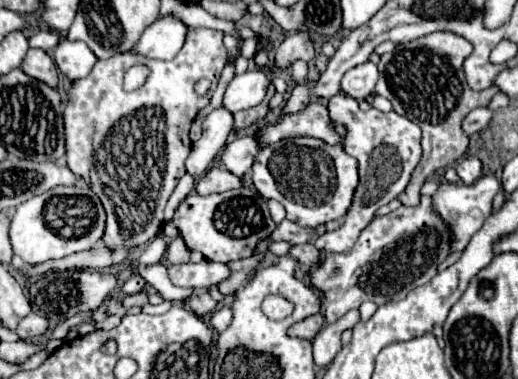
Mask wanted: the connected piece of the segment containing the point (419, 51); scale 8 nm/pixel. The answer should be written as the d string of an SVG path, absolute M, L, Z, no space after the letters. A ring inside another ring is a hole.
M432 32L428 36L422 36L422 38L416 38L412 42L404 42L404 44L398 44L394 52L390 54L384 54L378 62L378 70L380 70L380 78L376 82L376 94L388 98L392 102L392 108L396 114L416 122L420 128L422 128L422 160L420 164L416 166L412 178L410 178L410 184L406 186L406 190L398 196L398 200L404 204L404 206L416 206L420 202L420 186L424 184L424 180L434 174L438 168L444 168L444 166L450 166L454 164L456 160L460 160L468 148L468 136L464 134L462 130L462 120L466 118L468 112L472 112L474 108L478 106L488 106L490 100L500 92L496 90L496 86L492 90L482 90L482 92L474 92L468 84L466 84L466 78L464 78L464 72L462 72L462 62L464 58L472 52L472 44L458 36L458 34L452 34L452 32Z

